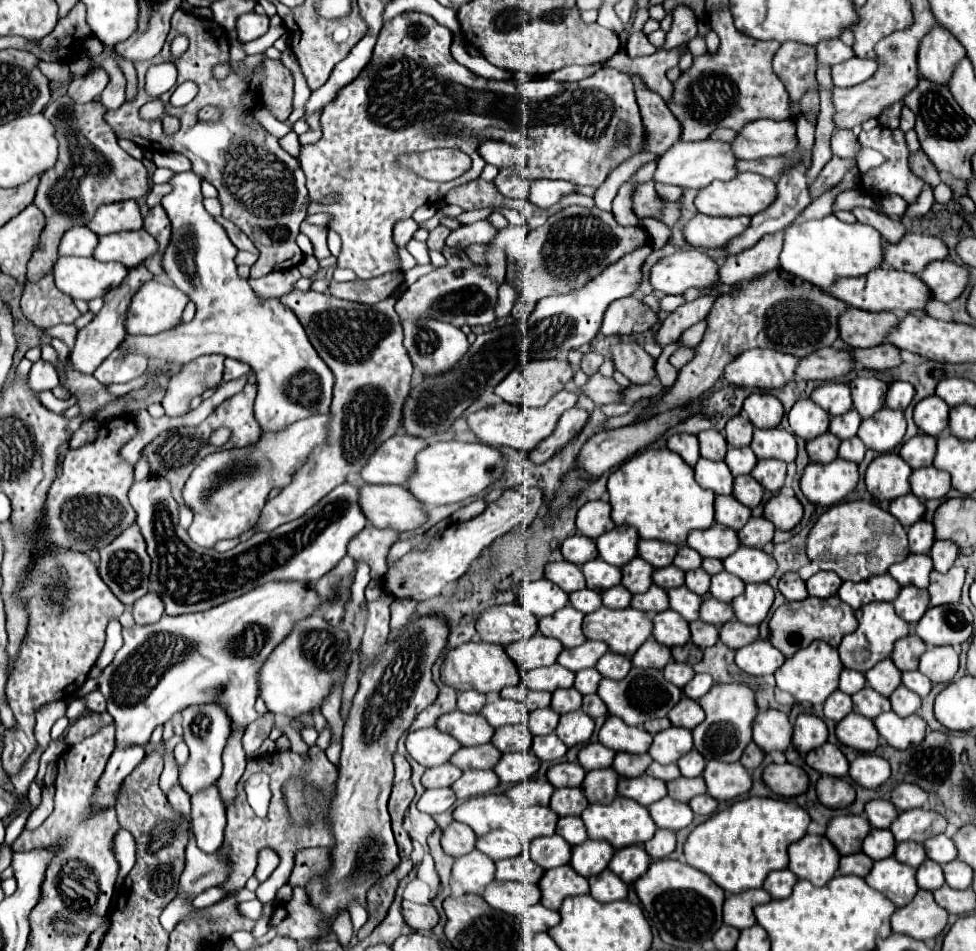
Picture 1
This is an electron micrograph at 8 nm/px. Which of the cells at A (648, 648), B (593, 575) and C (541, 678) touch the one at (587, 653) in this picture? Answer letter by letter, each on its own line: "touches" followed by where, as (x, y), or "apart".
A: apart
B: apart
C: touches (566, 667)

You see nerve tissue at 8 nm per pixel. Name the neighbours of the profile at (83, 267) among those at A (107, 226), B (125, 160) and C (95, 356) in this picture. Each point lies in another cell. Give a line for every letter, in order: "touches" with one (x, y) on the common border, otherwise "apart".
A: apart
B: touches (54, 264)
C: touches (118, 285)

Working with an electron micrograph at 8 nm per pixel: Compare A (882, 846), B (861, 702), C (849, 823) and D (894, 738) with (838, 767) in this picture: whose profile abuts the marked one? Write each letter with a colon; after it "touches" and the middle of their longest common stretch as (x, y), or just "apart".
A: apart
B: apart
C: apart
D: apart

